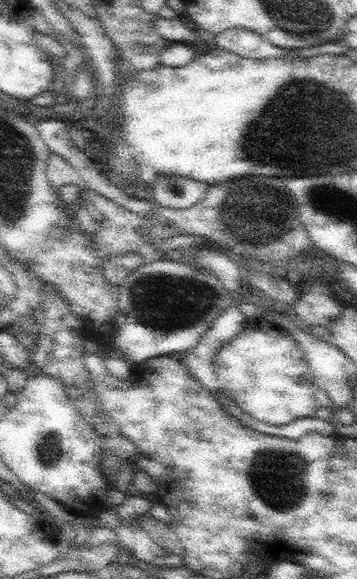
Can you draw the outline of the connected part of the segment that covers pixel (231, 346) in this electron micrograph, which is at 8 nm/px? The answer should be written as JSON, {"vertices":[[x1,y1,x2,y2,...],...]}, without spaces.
{"vertices":[[261,316,247,322,234,338,218,349,213,368,233,402,256,424,258,420,260,424,290,424,299,418,315,416,319,409,313,372,300,344,289,330]]}

